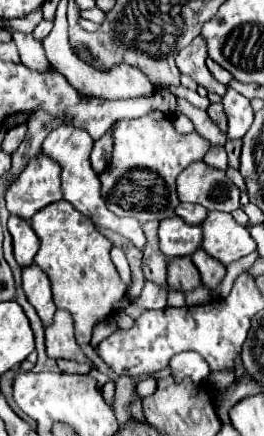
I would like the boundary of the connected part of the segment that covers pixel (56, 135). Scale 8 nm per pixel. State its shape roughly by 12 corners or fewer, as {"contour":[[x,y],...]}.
{"contour":[[73,125],[53,129],[43,153],[61,165],[63,199],[95,225],[143,249],[133,217],[117,217],[101,199],[89,163],[93,139]]}

